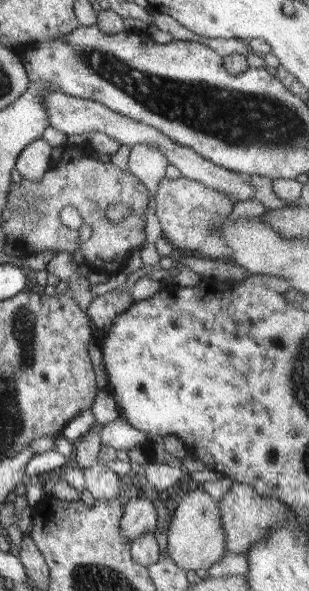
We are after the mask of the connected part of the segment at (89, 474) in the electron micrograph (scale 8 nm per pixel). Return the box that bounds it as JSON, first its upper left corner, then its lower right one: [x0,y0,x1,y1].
[83,446,119,501]

